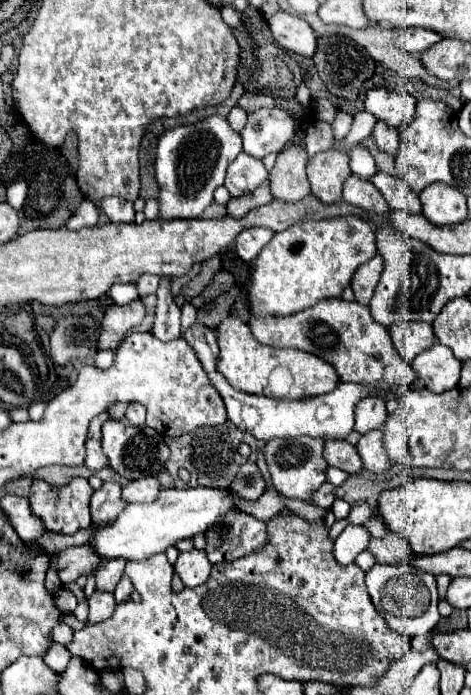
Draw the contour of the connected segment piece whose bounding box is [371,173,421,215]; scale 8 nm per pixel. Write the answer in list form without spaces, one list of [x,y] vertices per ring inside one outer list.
[[[377,173],[371,183],[385,197],[389,209],[393,209],[393,211],[407,211],[407,213],[413,213],[413,215],[421,213],[419,197],[415,193],[411,193],[409,187],[401,179],[385,175],[385,173]]]

